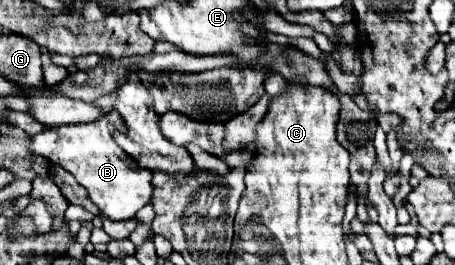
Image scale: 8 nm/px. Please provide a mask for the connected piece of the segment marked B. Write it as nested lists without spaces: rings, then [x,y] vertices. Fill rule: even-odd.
[[[109,116],[97,120],[97,122],[91,122],[91,124],[71,124],[71,126],[59,126],[59,128],[45,128],[43,132],[35,134],[31,138],[31,146],[29,150],[31,152],[37,152],[41,154],[43,158],[51,160],[53,164],[59,164],[61,168],[65,168],[69,174],[75,176],[75,180],[87,188],[89,192],[89,198],[95,202],[95,206],[109,218],[109,220],[115,220],[115,222],[121,222],[121,220],[129,220],[137,214],[137,210],[141,210],[143,206],[151,204],[153,202],[153,172],[147,170],[147,168],[141,168],[111,136],[111,122],[109,122]]]

